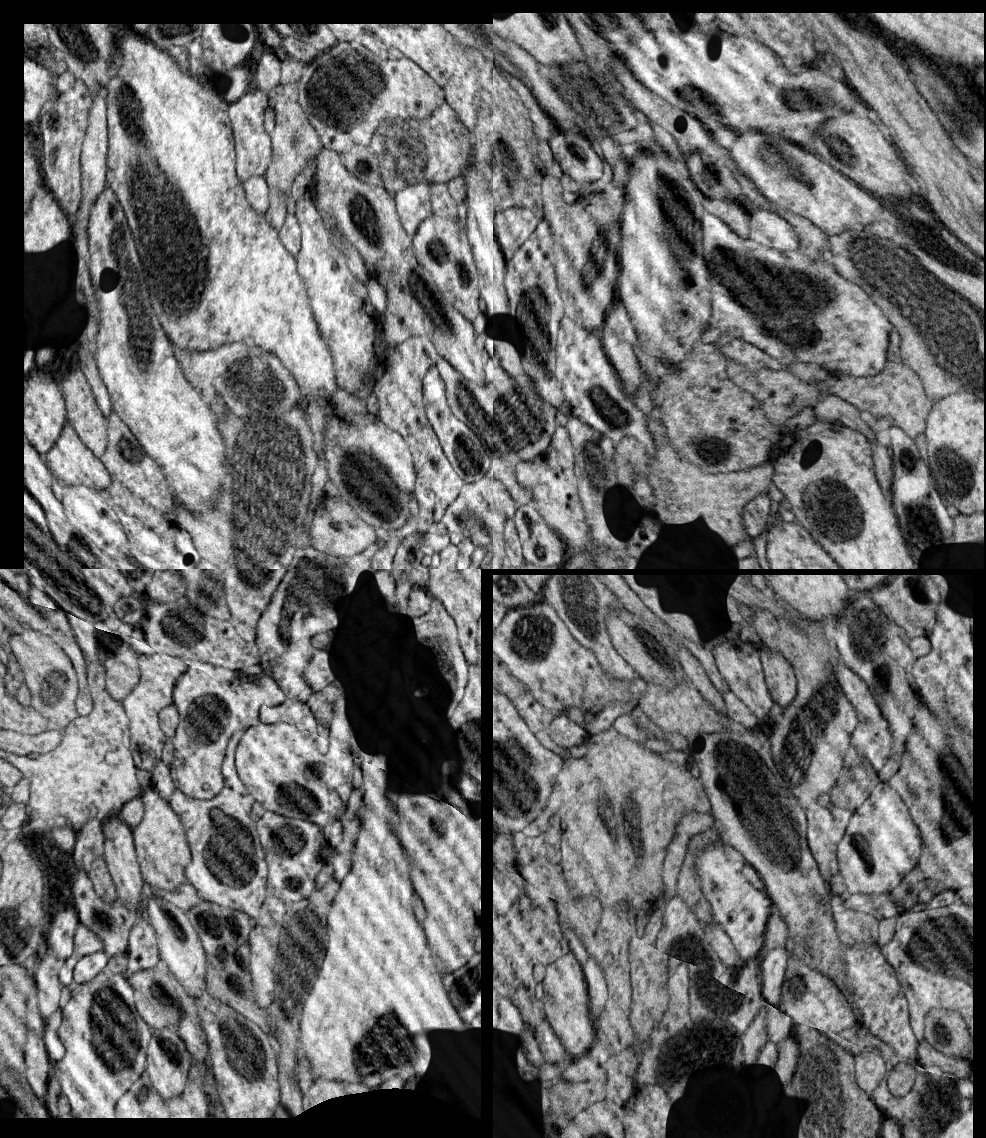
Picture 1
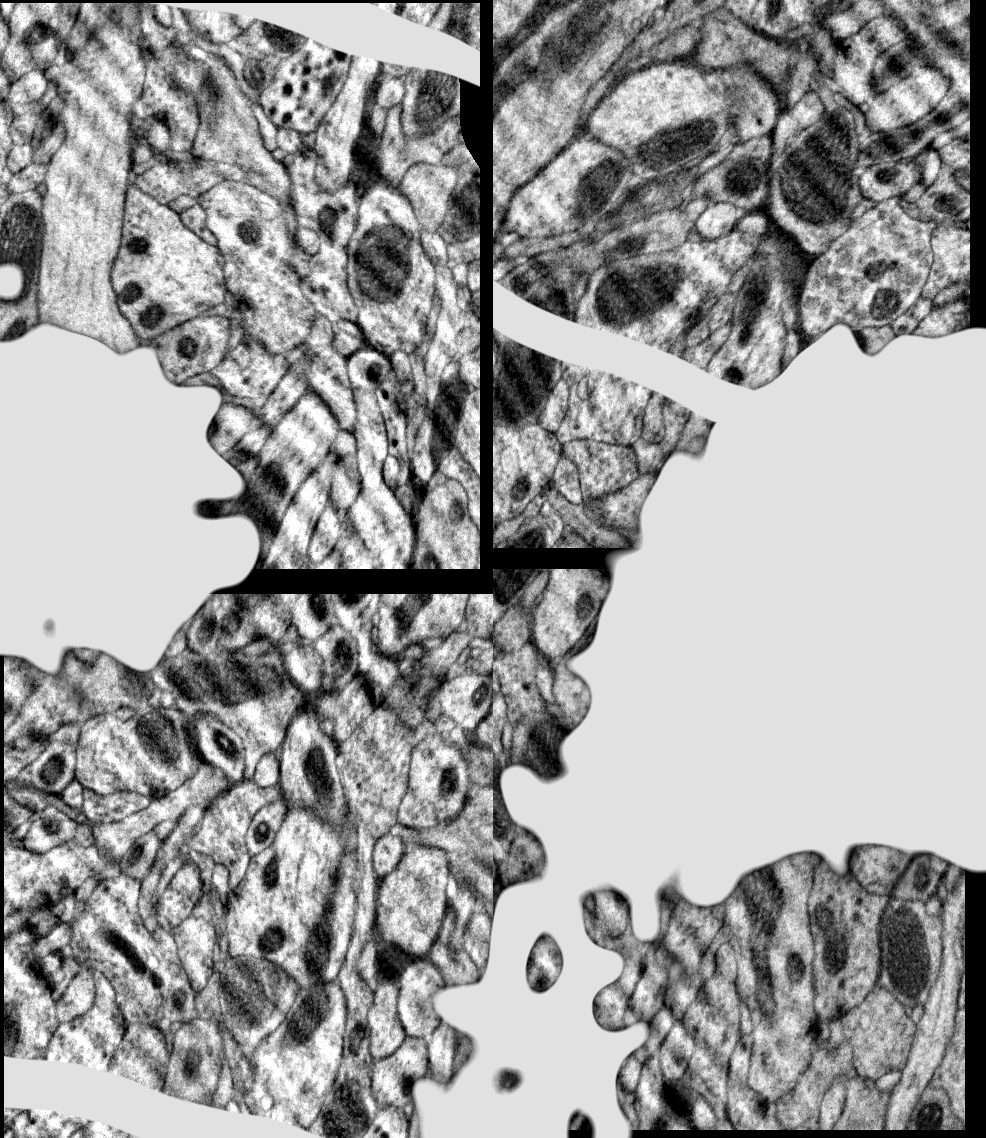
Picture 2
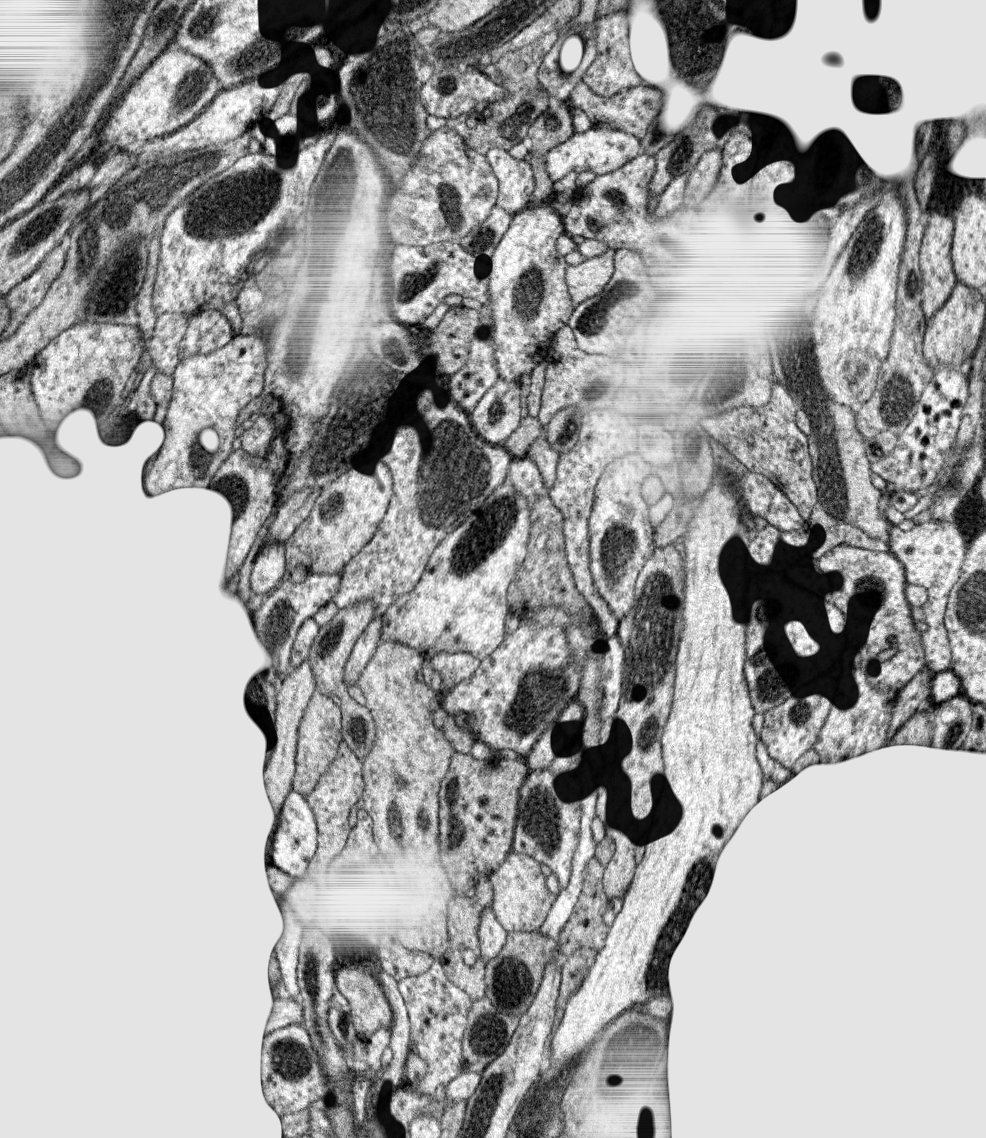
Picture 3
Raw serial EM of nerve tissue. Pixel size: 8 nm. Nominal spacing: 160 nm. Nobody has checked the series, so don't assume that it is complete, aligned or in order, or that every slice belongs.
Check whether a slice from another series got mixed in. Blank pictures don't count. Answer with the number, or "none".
none

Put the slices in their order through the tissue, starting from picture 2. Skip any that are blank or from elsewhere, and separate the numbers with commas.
2, 3, 1

